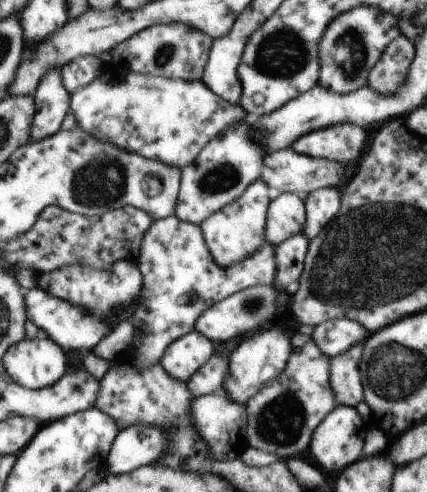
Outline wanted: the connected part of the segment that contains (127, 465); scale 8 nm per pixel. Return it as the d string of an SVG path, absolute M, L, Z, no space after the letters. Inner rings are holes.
M126 428L116 436L106 460L106 468L110 474L120 474L154 464L166 450L167 442L168 436L158 428Z

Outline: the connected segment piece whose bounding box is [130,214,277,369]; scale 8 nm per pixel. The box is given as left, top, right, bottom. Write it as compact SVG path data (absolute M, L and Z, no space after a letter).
M175 214L159 221L152 221L141 240L137 265L143 284L138 294L139 307L131 320L135 340L131 349L140 369L160 365L166 349L180 337L196 331L199 316L213 304L238 291L274 284L276 265L274 245L266 242L263 247L240 264L222 268L214 262L198 225L180 220Z

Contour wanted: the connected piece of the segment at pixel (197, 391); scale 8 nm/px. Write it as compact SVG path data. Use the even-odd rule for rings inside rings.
M216 349L210 360L203 364L186 382L195 398L223 390L225 378L229 373L230 361L230 357L226 353Z

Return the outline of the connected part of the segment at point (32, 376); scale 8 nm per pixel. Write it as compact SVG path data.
M43 335L33 339L25 336L3 354L1 361L12 381L31 389L40 389L56 384L60 380L60 376L64 376L68 370L68 356L65 350L50 337Z

